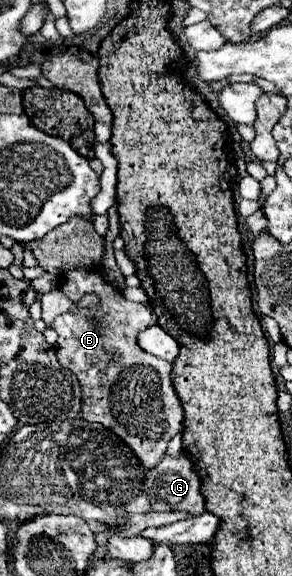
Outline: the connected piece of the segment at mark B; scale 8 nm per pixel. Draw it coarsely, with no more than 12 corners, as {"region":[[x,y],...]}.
{"region":[[93,268],[65,272],[73,308],[51,324],[83,388],[83,420],[111,428],[143,468],[183,428],[173,364],[137,334],[153,308]]}

